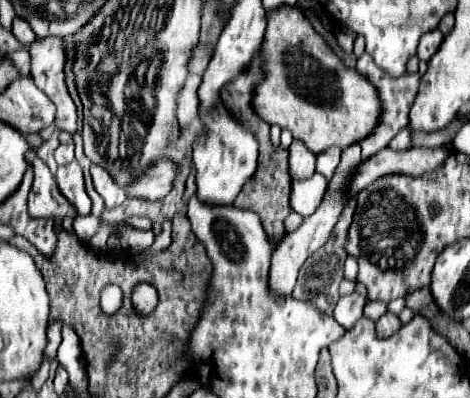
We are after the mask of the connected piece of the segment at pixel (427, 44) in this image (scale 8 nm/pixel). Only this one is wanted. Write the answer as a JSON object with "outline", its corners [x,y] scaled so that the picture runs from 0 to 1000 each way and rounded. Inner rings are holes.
{"outline":[[[919,75],[919,80],[902,85],[902,90],[894,95],[894,111],[889,111],[889,146],[911,156],[911,151],[928,136],[928,126],[936,121],[940,95],[945,95],[945,90],[940,90],[936,75]]]}

